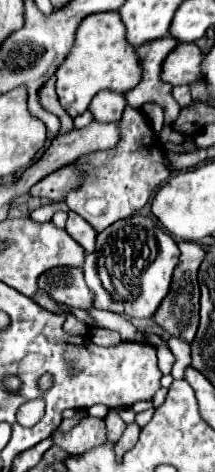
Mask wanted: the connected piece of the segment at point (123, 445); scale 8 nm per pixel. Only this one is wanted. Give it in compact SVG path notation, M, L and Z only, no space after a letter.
M135 423L127 425L123 436L115 444L115 450L117 450L117 456L123 456L127 450L131 450L139 439L141 428Z

